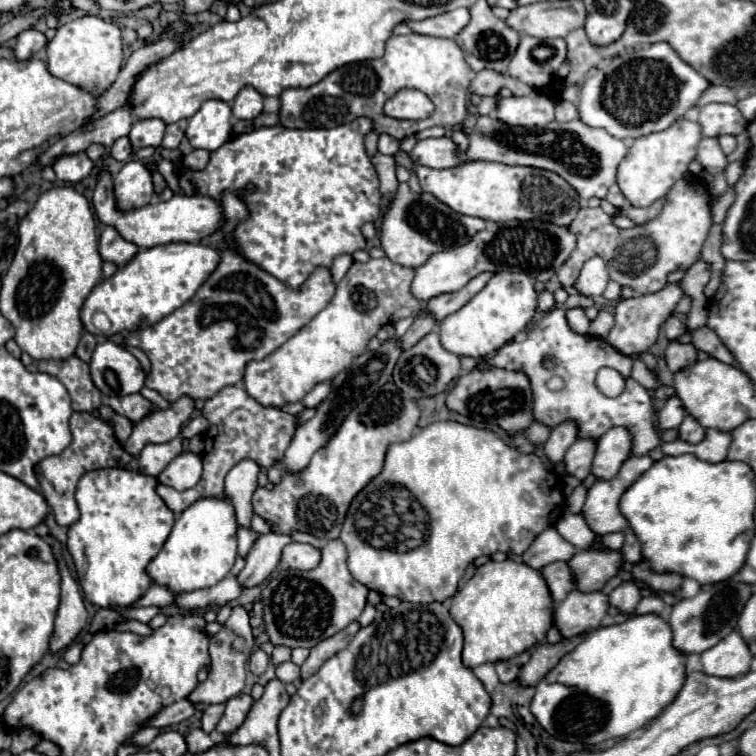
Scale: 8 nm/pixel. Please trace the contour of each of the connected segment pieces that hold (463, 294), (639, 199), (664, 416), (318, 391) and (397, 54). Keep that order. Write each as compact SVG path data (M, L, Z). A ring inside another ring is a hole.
M481 274L477 278L473 278L463 290L459 292L451 292L451 294L441 294L441 296L435 296L427 302L427 312L431 312L431 316L435 318L435 324L439 326L443 318L447 318L449 314L457 312L461 306L465 306L485 284L487 280L491 278L491 274Z
M685 118L675 120L667 130L635 138L617 172L617 184L625 198L633 206L649 206L663 198L671 186L689 172L689 162L697 156L697 144L701 138L701 126Z
M671 396L663 404L663 408L659 410L659 428L661 430L677 428L683 418L685 418L685 408L683 408L681 400L677 396Z
M317 384L317 386L303 398L303 406L305 406L305 408L315 408L327 394L329 394L329 384Z
M423 34L391 36L387 40L385 54L375 60L353 62L343 68L333 70L321 82L311 88L287 88L281 94L281 124L285 128L333 128L337 124L353 122L355 118L371 118L373 130L377 134L389 134L403 140L411 134L421 132L431 126L455 126L463 124L467 118L467 86L475 72L467 66L463 50L451 38L435 38ZM401 88L415 88L425 92L433 104L435 112L427 120L395 120L383 114L383 104L397 94Z

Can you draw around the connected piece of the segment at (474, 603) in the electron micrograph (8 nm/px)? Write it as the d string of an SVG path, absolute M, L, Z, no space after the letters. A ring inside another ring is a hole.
M489 560L487 564L479 566L473 574L473 578L455 594L453 606L451 606L451 616L457 620L457 624L463 628L465 636L465 646L463 646L463 664L467 668L475 668L485 662L499 662L499 660L509 660L531 646L539 644L545 640L547 630L553 626L553 598L549 592L549 586L545 584L545 578L541 576L539 570L527 566L525 562L517 560L503 560L503 562L493 562Z

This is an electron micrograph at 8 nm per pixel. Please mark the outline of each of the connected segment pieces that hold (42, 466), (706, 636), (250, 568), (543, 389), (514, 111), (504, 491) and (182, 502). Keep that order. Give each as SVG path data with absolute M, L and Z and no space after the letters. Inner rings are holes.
M73 412L69 420L71 428L71 444L57 456L47 456L35 466L35 474L39 480L39 488L45 496L45 500L51 506L51 512L59 526L71 526L79 520L79 508L75 502L75 488L79 478L85 472L97 470L97 468L113 468L113 466L127 466L131 462L131 456L123 450L121 444L117 444L115 432L109 424L95 418L87 412Z
M725 580L711 586L703 586L697 596L677 600L669 618L671 630L673 630L673 644L677 650L685 654L701 654L709 648L713 648L719 640L723 640L729 632L735 630L737 620L741 616L741 610L745 608L747 600L751 598L753 588L745 582Z
M267 532L259 536L257 544L253 544L253 552L245 558L245 568L237 576L245 588L261 584L279 564L281 560L281 550L291 542L289 536L277 534L277 532Z
M553 308L551 312L547 312L547 316L541 320L541 322L537 322L537 326L533 328L533 330L529 330L527 332L527 336L523 338L523 340L519 340L519 342L507 342L501 350L497 350L495 352L495 356L489 360L489 364L483 364L481 368L491 368L491 366L499 366L499 368L505 368L505 370L523 370L523 372L527 372L527 376L531 378L531 388L533 388L533 414L535 414L535 420L537 422L543 422L543 424L547 424L547 426L557 426L561 420L577 420L577 426L579 426L579 438L593 438L593 440L599 440L609 428L613 428L613 426L625 426L625 428L629 428L629 432L633 434L633 454L637 454L637 456L643 456L643 454L647 454L647 452L651 452L657 444L659 444L659 438L657 438L657 434L655 434L655 428L653 428L653 402L651 402L651 396L649 396L649 392L639 384L639 382L635 382L631 376L627 376L627 374L631 374L631 366L633 366L633 358L629 358L629 356L621 356L615 348L609 348L609 344L605 342L605 340L601 340L601 338L591 338L591 336L581 336L581 334L577 334L577 332L573 332L569 326L567 326L567 318L565 318L565 310L561 310L561 308ZM547 356L551 356L551 358L555 358L557 360L557 364L555 364L555 368L551 368L551 370L547 370L547 368L543 368L543 358L547 358ZM601 366L609 366L609 368L615 368L615 370L619 370L621 374L625 374L627 376L627 386L625 386L625 390L623 390L623 394L621 396L617 396L617 398L607 398L607 396L603 396L601 392L599 392L599 388L595 386L595 376L597 376L597 370L601 368ZM553 376L559 376L559 378L563 378L563 382L565 382L565 386L563 386L563 390L559 390L559 392L553 392L553 390L549 390L547 388L547 380L549 378L553 378Z
M531 92L521 98L505 98L501 100L499 110L495 112L499 120L505 120L513 126L539 126L555 120L555 100L541 94Z
M435 422L427 428L423 428L419 434L415 434L411 440L407 442L399 442L399 444L391 444L387 450L387 458L385 458L385 466L381 470L381 474L377 478L373 478L363 492L353 500L349 514L345 518L343 530L341 530L341 542L347 546L349 552L349 570L353 574L355 580L359 580L361 584L365 584L369 590L379 592L381 596L395 596L399 600L407 600L407 602L415 602L415 604L423 604L423 602L443 602L445 598L453 596L457 592L457 584L463 578L467 566L479 558L479 556L491 556L495 552L505 552L511 558L513 556L521 556L531 542L535 540L535 536L539 532L543 532L547 526L553 526L553 522L559 518L561 510L565 504L565 496L563 496L563 480L561 476L557 476L551 468L545 468L543 460L535 454L521 454L517 448L505 444L501 440L499 434L495 434L493 430L481 430L475 426L467 426L467 424L459 424L459 422ZM403 532L415 532L415 538L407 538Z
M227 386L215 396L211 396L209 400L205 400L205 406L201 412L209 420L209 428L203 434L205 448L201 454L203 456L201 480L197 482L195 488L189 488L183 492L175 488L167 488L163 484L157 486L157 494L165 500L165 504L173 512L183 512L185 508L189 508L189 504L193 504L201 496L225 496L223 480L227 472L245 458L257 462L259 466L271 466L275 460L281 458L281 452L285 452L295 432L295 416L285 414L279 408L261 406L239 386Z

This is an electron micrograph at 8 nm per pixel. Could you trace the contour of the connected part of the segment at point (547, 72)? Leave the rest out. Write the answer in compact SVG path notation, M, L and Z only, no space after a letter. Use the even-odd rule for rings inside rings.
M521 36L519 48L509 64L507 74L521 80L523 84L531 86L533 90L541 90L555 82L557 70L567 58L567 46L563 38L551 38L551 40L539 40L533 36ZM537 46L547 46L551 50L551 56L547 60L537 60L533 56L533 50Z

